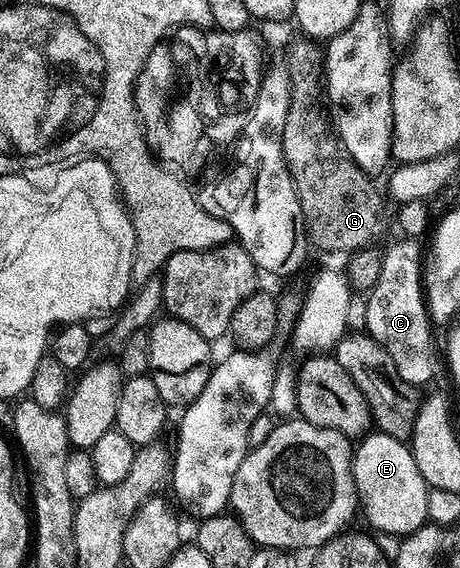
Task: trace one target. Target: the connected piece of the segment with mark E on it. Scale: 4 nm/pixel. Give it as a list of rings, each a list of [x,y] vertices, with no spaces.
[[[370,432],[353,447],[353,451],[354,483],[358,489],[360,510],[363,515],[366,513],[367,520],[375,528],[382,534],[405,536],[427,525],[426,513],[428,512],[430,490],[424,476],[420,476],[420,468],[416,468],[416,460],[412,456],[409,445],[401,438],[393,438],[381,432]]]

